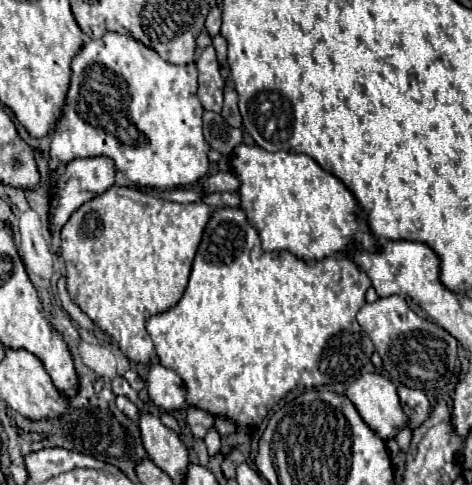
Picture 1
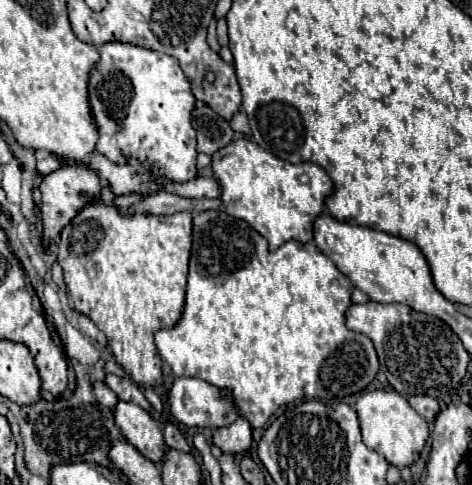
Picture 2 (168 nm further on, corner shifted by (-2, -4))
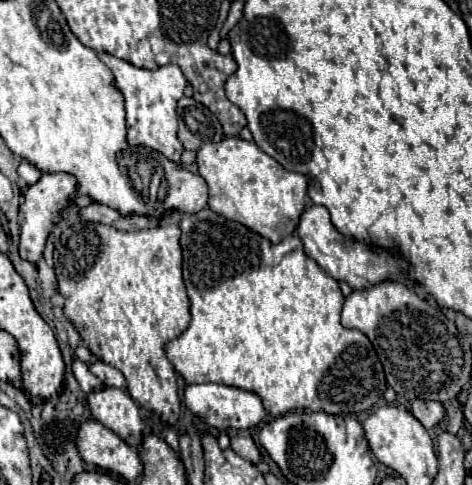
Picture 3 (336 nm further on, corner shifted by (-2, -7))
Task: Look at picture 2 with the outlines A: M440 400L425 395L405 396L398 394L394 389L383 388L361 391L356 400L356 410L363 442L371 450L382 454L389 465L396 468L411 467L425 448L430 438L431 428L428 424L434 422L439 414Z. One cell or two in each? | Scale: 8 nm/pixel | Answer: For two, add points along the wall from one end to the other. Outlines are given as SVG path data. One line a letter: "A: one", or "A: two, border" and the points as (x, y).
A: two, border (407, 398), (407, 403), (428, 423)

